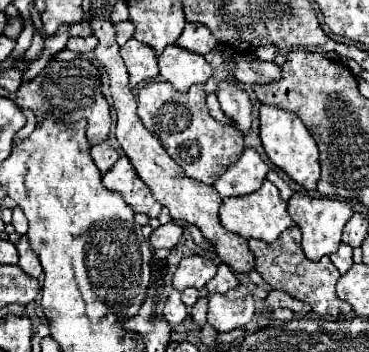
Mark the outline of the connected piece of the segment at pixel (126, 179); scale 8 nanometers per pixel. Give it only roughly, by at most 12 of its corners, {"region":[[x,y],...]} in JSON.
{"region":[[126,155],[102,175],[136,213],[158,217],[162,205]]}

